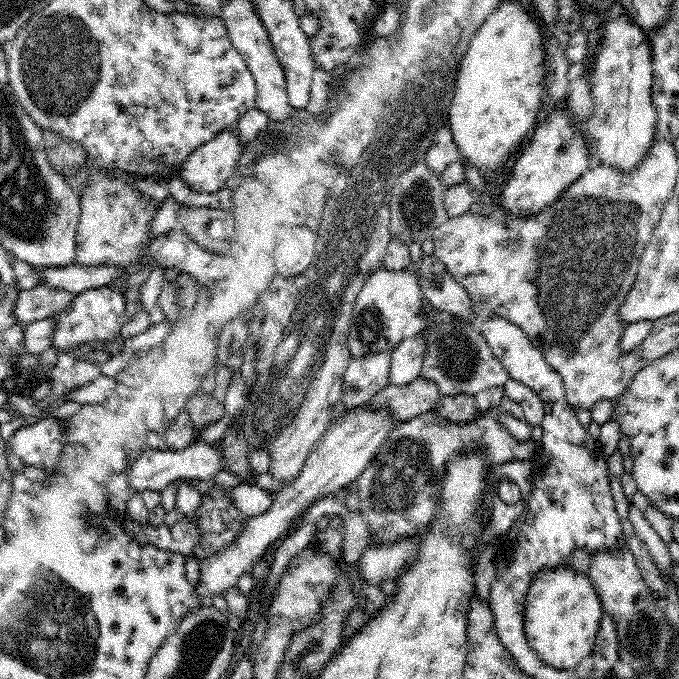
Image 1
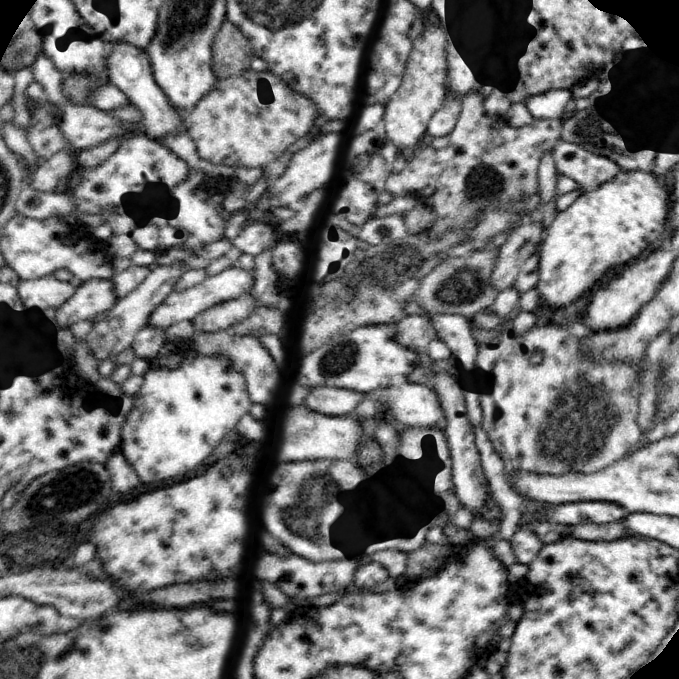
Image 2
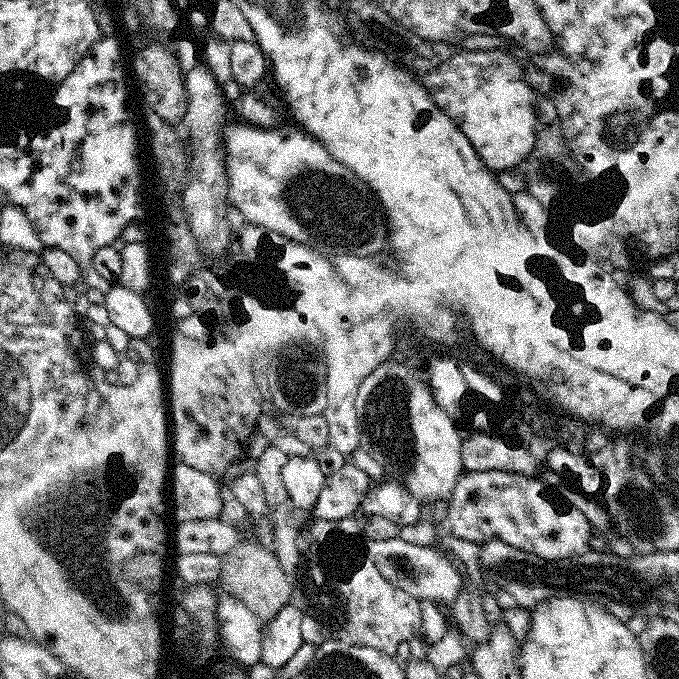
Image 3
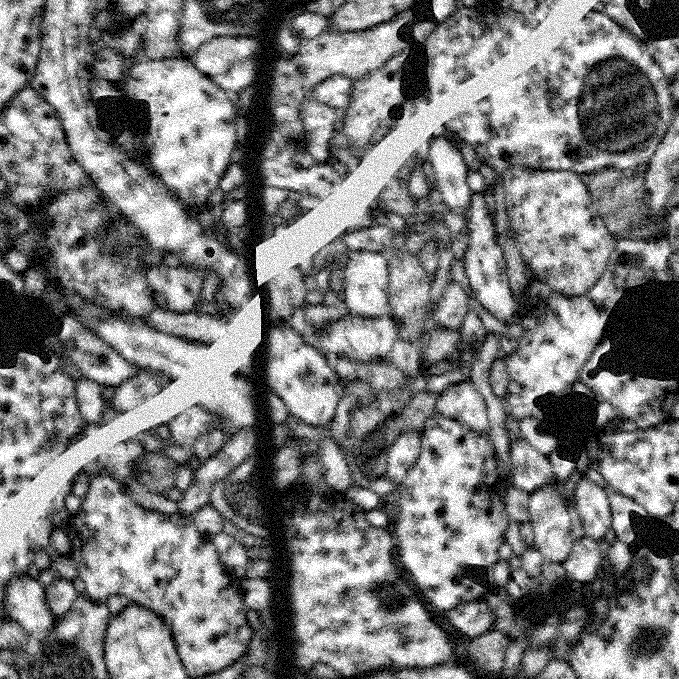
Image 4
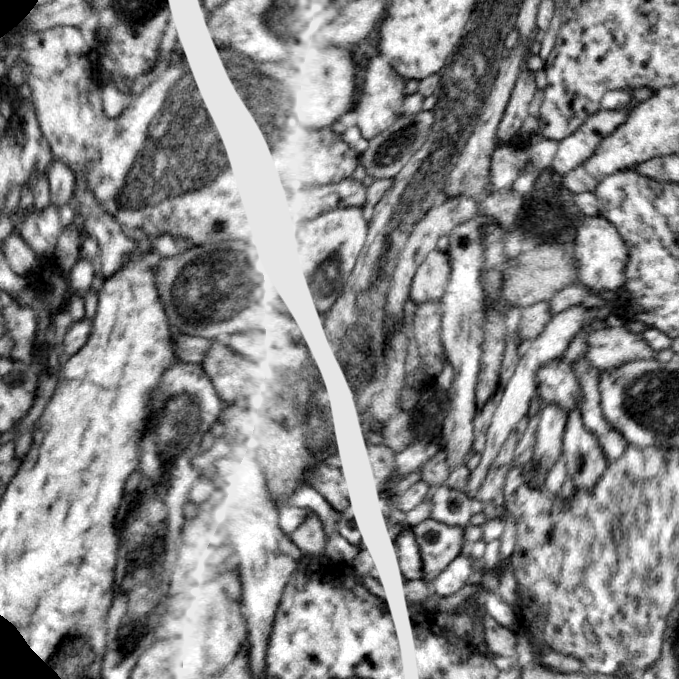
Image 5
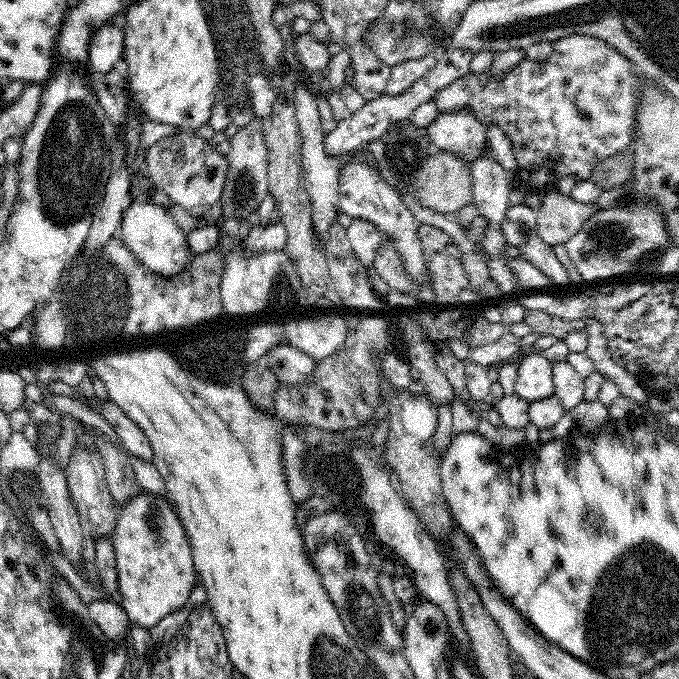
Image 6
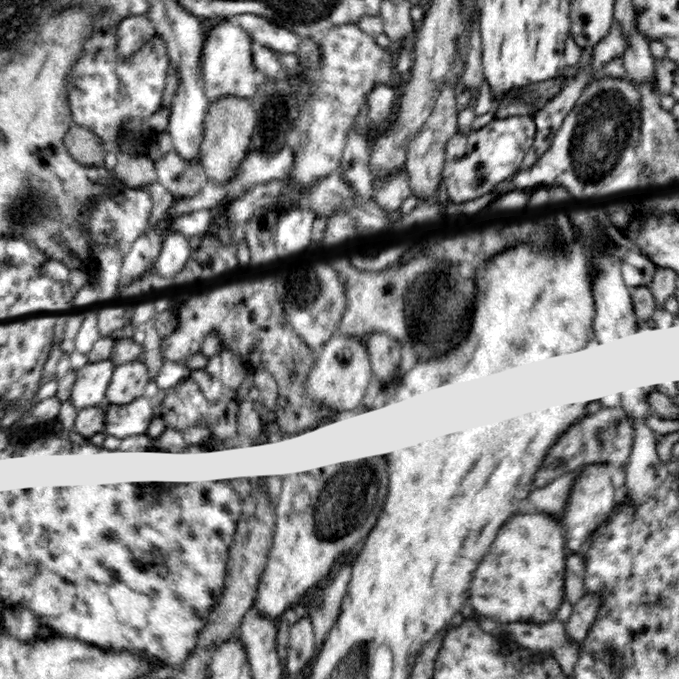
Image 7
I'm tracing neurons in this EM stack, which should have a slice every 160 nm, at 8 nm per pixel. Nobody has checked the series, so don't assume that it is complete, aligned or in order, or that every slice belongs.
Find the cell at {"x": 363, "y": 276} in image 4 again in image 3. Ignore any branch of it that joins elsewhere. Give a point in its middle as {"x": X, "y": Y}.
{"x": 303, "y": 480}

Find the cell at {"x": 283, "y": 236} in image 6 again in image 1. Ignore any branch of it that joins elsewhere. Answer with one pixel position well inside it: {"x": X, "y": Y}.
{"x": 437, "y": 288}

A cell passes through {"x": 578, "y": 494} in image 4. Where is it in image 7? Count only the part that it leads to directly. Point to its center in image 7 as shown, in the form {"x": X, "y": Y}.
{"x": 128, "y": 381}

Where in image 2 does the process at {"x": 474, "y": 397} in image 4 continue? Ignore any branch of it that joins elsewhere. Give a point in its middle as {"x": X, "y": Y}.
{"x": 220, "y": 318}

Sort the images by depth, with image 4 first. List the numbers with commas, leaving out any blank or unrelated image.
4, 2, 1, 5, 6, 7, 3

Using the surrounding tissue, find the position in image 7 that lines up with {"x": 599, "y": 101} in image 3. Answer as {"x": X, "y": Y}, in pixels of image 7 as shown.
{"x": 618, "y": 562}

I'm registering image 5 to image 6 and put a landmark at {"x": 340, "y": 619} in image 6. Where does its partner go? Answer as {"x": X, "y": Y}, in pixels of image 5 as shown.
{"x": 118, "y": 579}

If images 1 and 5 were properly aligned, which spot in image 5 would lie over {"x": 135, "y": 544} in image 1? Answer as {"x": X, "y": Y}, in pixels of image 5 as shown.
{"x": 342, "y": 608}

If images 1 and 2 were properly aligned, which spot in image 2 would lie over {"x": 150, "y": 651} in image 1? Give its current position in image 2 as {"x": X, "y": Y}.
{"x": 36, "y": 466}

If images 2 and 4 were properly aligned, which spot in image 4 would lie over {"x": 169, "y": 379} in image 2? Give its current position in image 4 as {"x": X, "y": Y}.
{"x": 476, "y": 511}

